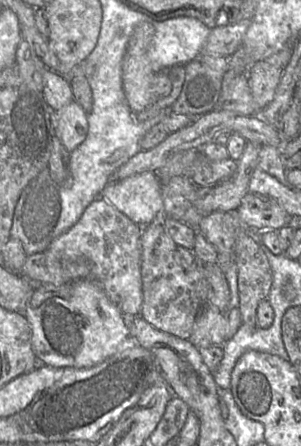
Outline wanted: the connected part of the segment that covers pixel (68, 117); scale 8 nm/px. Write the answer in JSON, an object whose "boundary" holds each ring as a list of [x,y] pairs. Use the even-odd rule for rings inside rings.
{"boundary":[[[73,100],[52,113],[52,126],[66,149],[73,152],[88,135],[88,113]]]}

